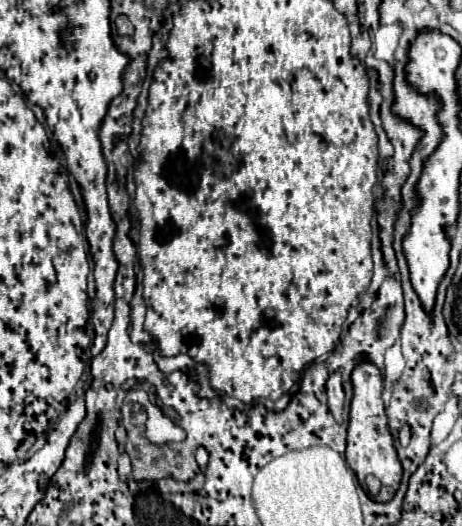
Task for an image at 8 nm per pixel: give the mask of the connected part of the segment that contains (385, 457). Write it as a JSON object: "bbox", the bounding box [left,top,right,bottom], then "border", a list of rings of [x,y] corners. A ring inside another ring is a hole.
{"bbox":[345,355,403,501],"border":[[[361,355],[353,367],[351,383],[353,383],[353,399],[351,399],[351,419],[349,419],[349,431],[347,431],[345,457],[361,485],[365,485],[367,475],[375,475],[381,481],[381,489],[375,495],[375,501],[389,501],[399,487],[403,469],[397,459],[391,431],[387,427],[387,413],[383,403],[383,389],[385,389],[383,373],[373,361],[369,361],[367,355]]]}

